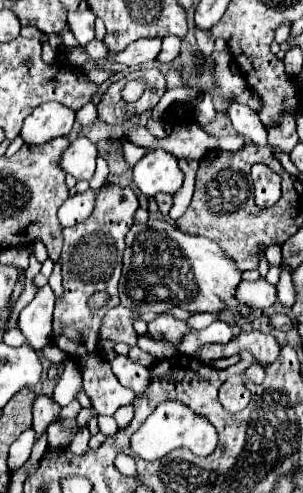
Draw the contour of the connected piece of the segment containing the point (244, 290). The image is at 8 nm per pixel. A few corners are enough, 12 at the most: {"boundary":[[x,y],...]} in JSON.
{"boundary":[[241,281],[239,299],[267,309],[277,299],[277,287],[259,281]]}

